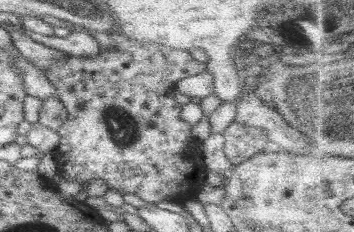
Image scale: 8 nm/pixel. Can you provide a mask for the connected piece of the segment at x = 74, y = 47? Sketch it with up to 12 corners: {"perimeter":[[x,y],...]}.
{"perimeter":[[87,29],[67,37],[24,32],[37,43],[69,56],[90,58],[100,52]]}

